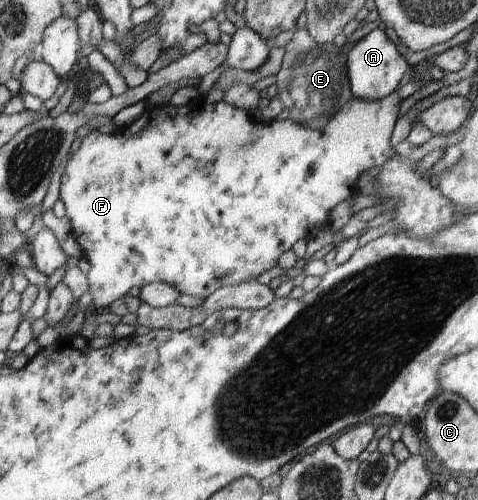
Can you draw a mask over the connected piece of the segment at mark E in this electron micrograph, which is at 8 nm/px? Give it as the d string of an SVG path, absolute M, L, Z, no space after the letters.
M307 27L296 29L292 40L284 48L284 61L276 73L278 99L290 111L289 118L310 129L324 127L350 97L353 97L346 67L346 54L333 42L318 45L310 37Z

